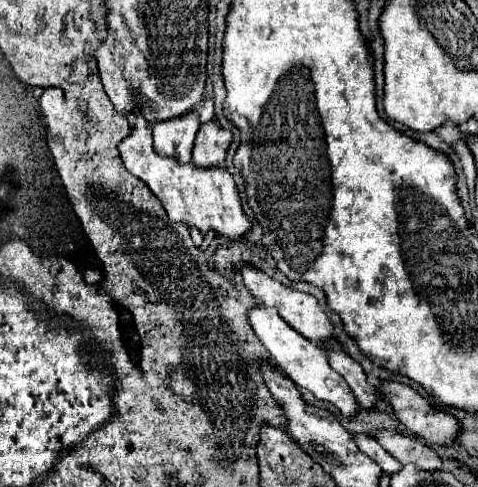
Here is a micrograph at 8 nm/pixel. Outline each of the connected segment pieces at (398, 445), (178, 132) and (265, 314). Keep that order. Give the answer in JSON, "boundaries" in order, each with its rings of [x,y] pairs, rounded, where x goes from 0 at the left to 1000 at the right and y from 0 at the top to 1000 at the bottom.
{"boundaries":[[[[785,881],[780,885],[793,914],[818,930],[839,955],[868,951],[877,963],[910,967],[923,963],[918,934],[881,901],[868,901],[860,893],[843,893],[839,885],[822,881]]],[[[391,232],[391,240],[366,240],[366,248],[333,248],[320,257],[320,298],[333,318],[370,322],[374,331],[400,331],[404,290],[416,265],[416,232]]],[[[538,626],[517,643],[517,655],[521,655],[521,667],[529,671],[533,688],[550,704],[550,713],[563,721],[567,737],[579,745],[579,754],[600,774],[609,774],[609,782],[617,782],[626,795],[651,803],[663,819],[697,828],[722,856],[743,852],[751,832],[747,832],[734,799],[722,791],[722,778],[705,762],[692,758],[692,749],[680,733],[680,721],[672,721],[667,708],[651,708],[651,700],[642,700],[638,692],[626,692],[626,684],[617,684],[617,676],[609,676],[584,651],[584,643],[575,643],[575,634],[567,634],[567,630]]]]}

